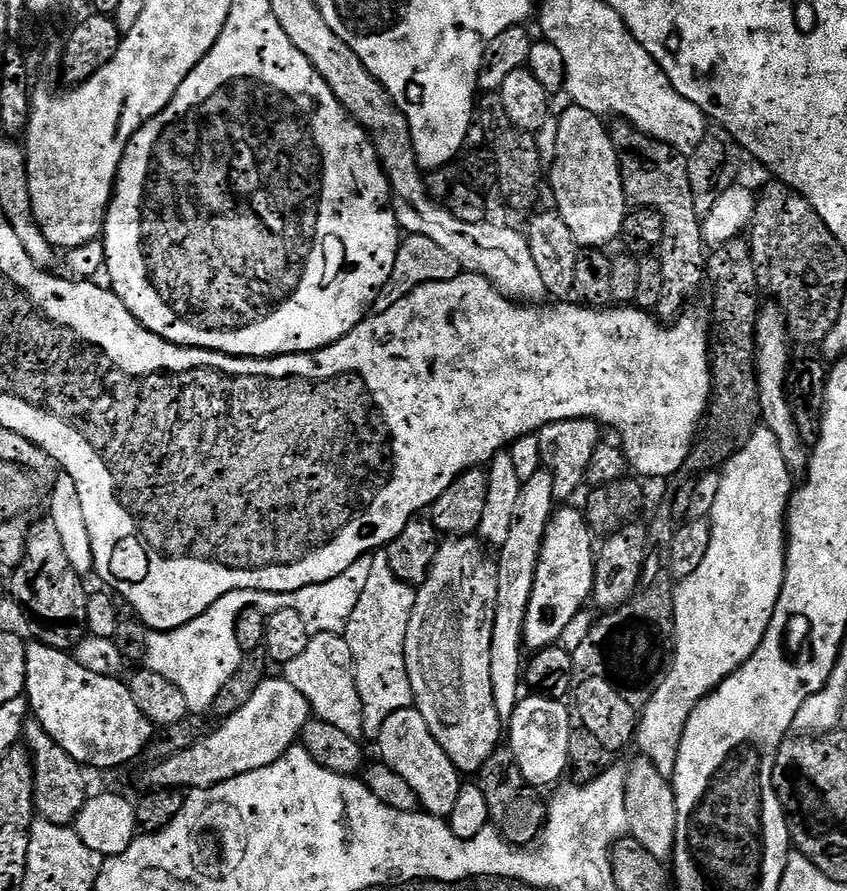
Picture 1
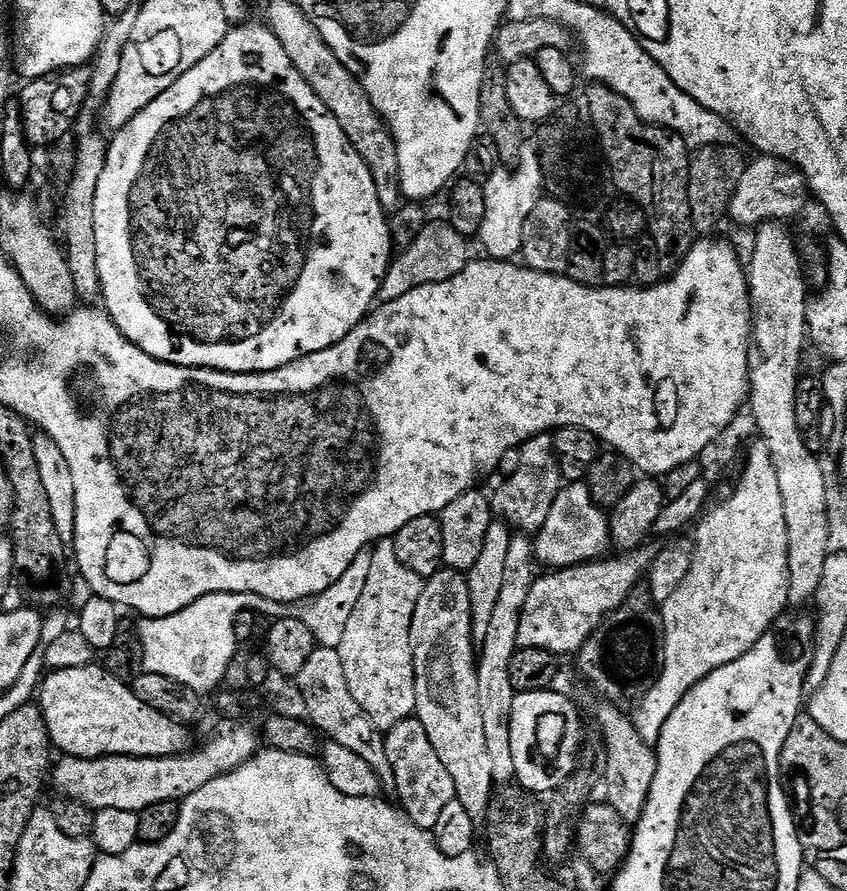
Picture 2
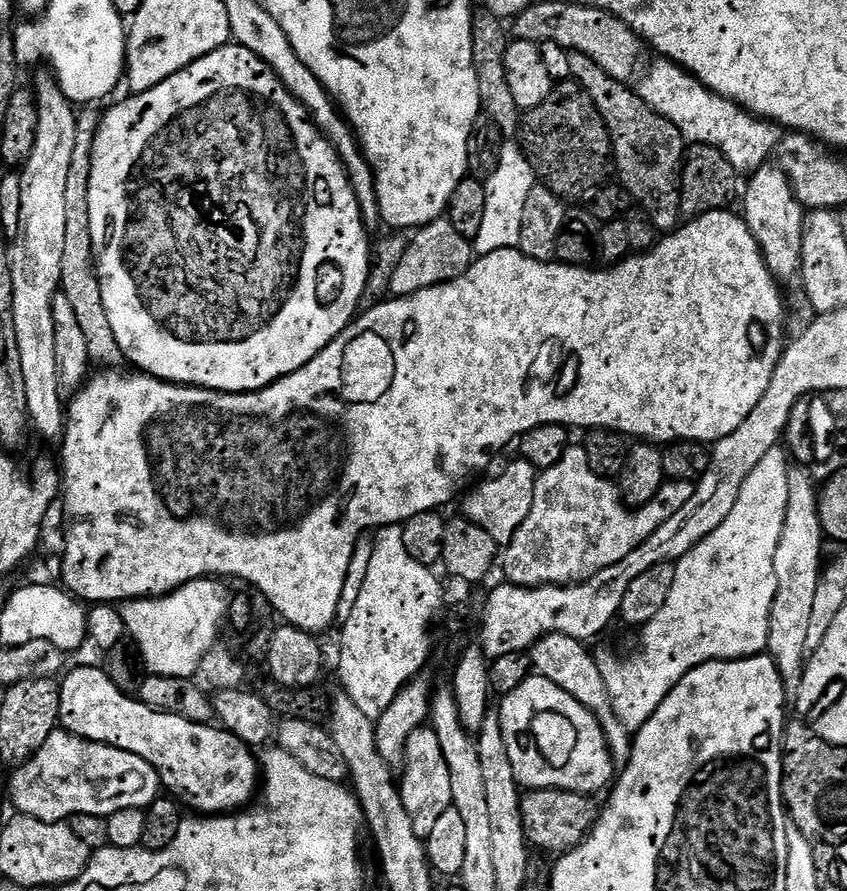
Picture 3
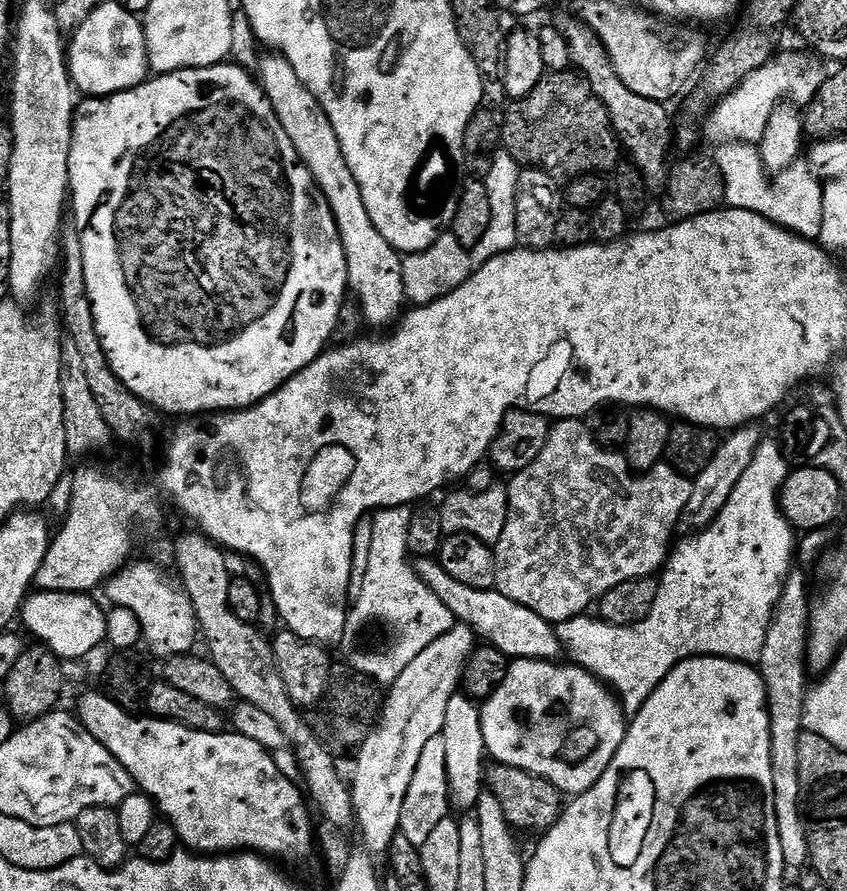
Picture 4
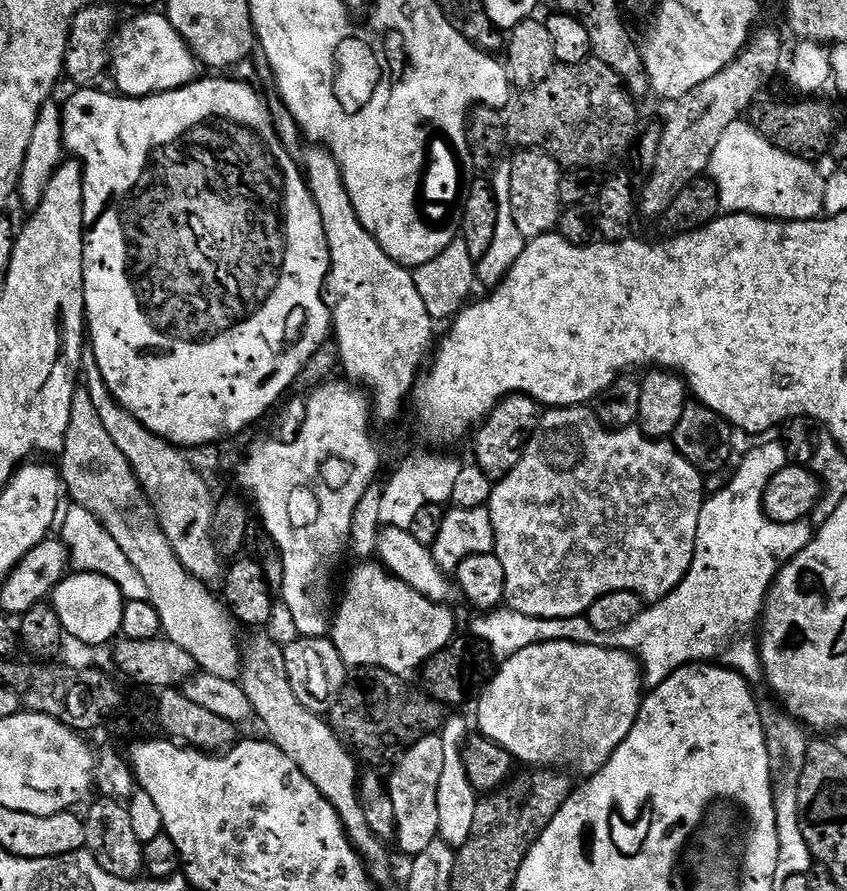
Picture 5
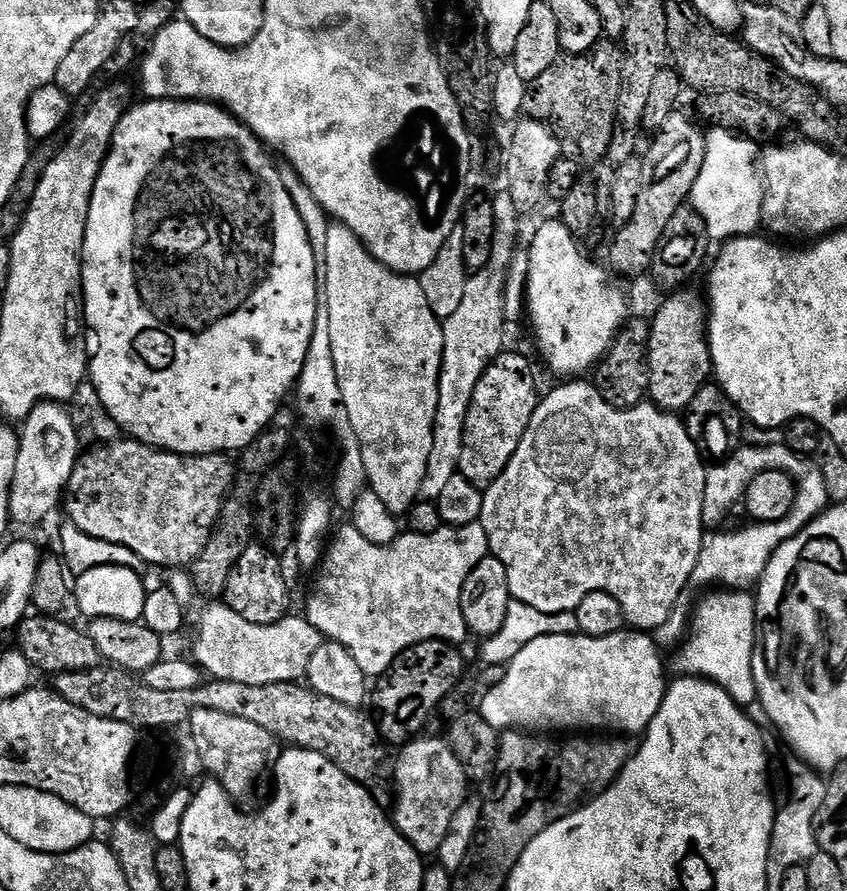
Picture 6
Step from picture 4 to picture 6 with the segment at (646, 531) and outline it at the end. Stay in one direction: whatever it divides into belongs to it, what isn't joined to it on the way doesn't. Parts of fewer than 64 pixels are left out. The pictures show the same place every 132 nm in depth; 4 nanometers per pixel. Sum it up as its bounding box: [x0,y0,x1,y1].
[479,378,706,634]

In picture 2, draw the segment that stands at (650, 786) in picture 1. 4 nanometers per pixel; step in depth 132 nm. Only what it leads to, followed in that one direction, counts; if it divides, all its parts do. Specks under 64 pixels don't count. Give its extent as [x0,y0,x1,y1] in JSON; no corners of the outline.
[596,702,656,826]

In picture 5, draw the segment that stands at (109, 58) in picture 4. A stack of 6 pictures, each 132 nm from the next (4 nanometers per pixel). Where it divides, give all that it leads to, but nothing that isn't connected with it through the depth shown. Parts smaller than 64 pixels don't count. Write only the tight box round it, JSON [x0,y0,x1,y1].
[110,10,198,96]

